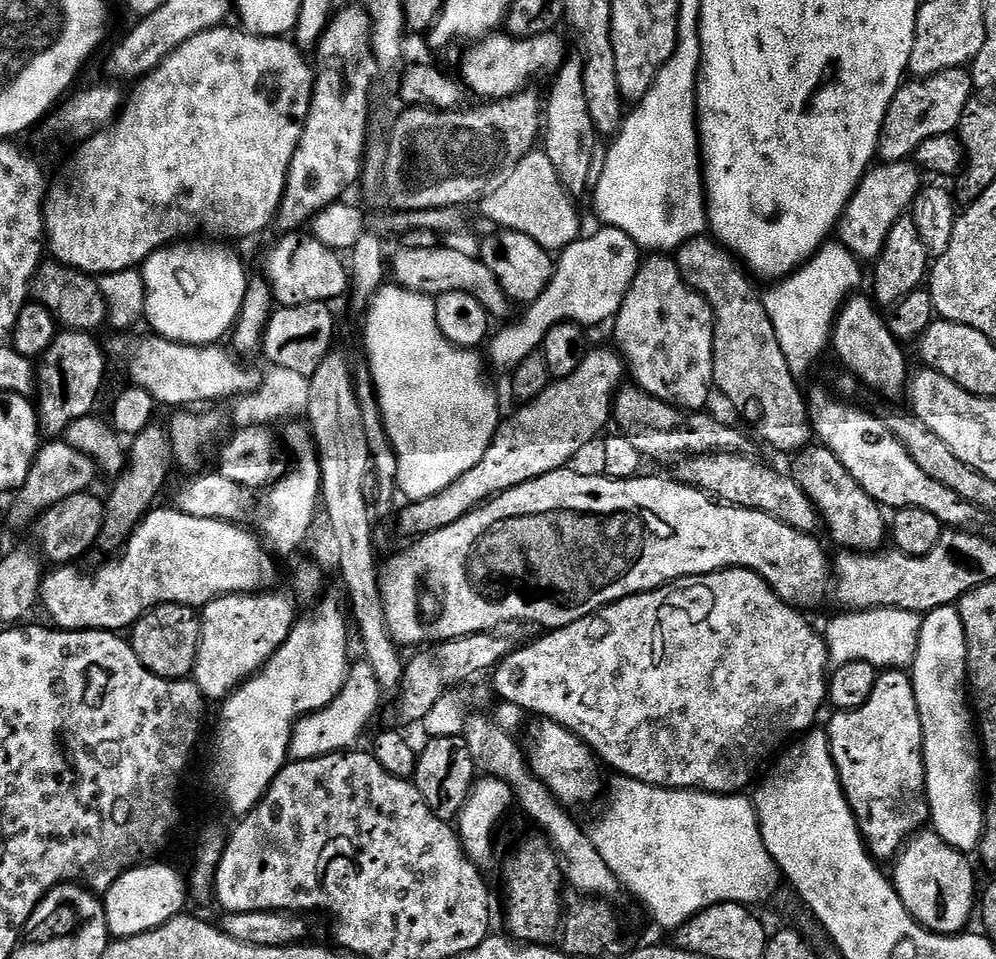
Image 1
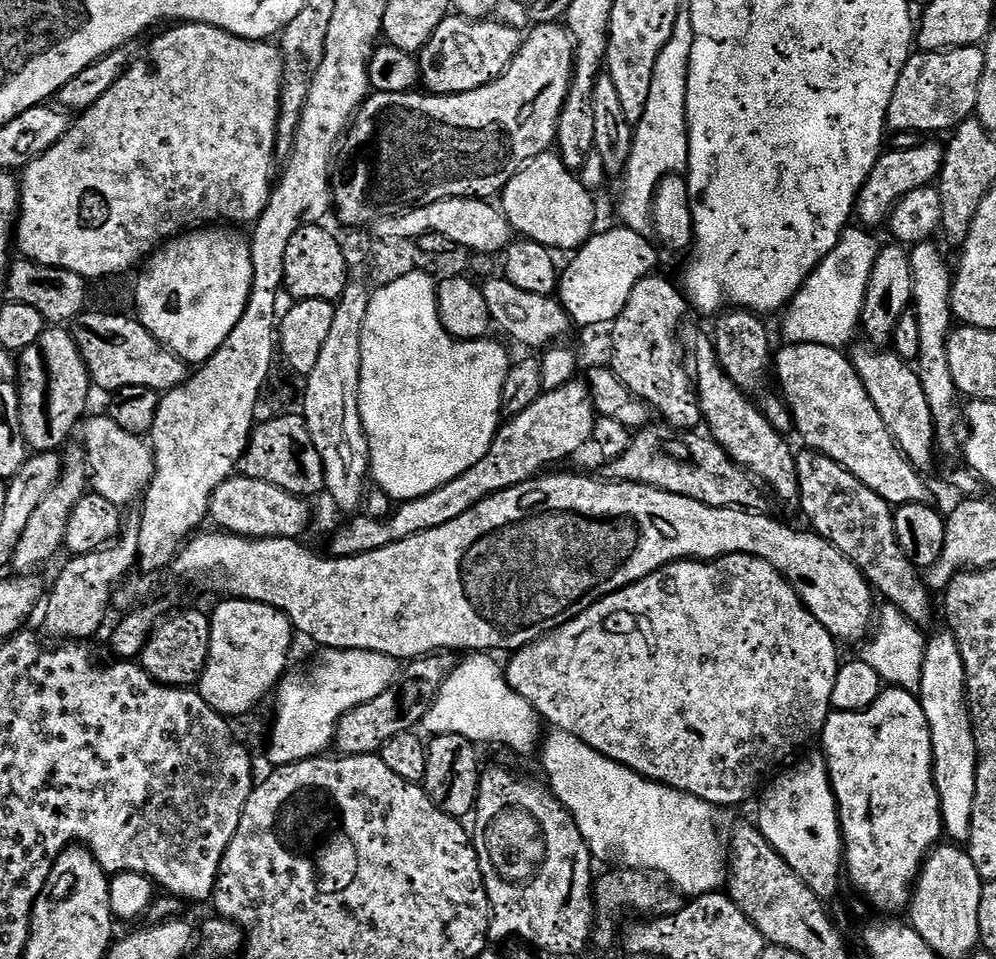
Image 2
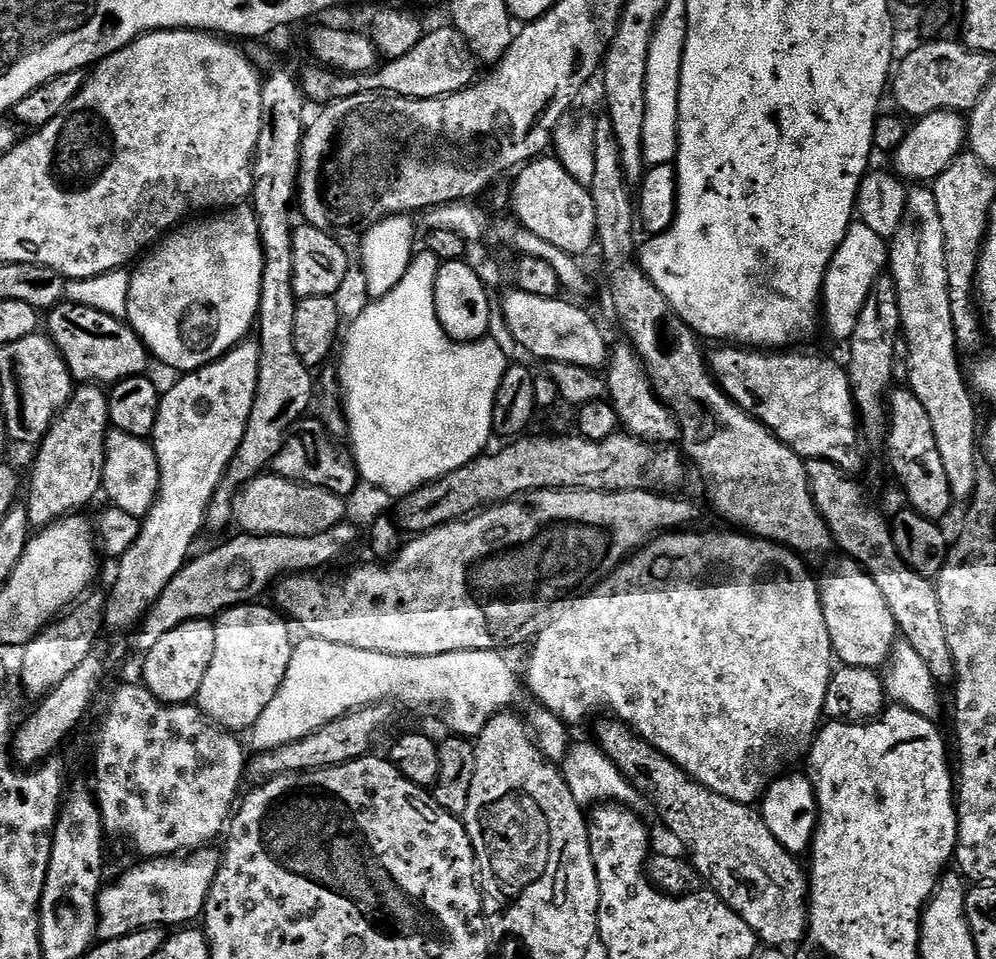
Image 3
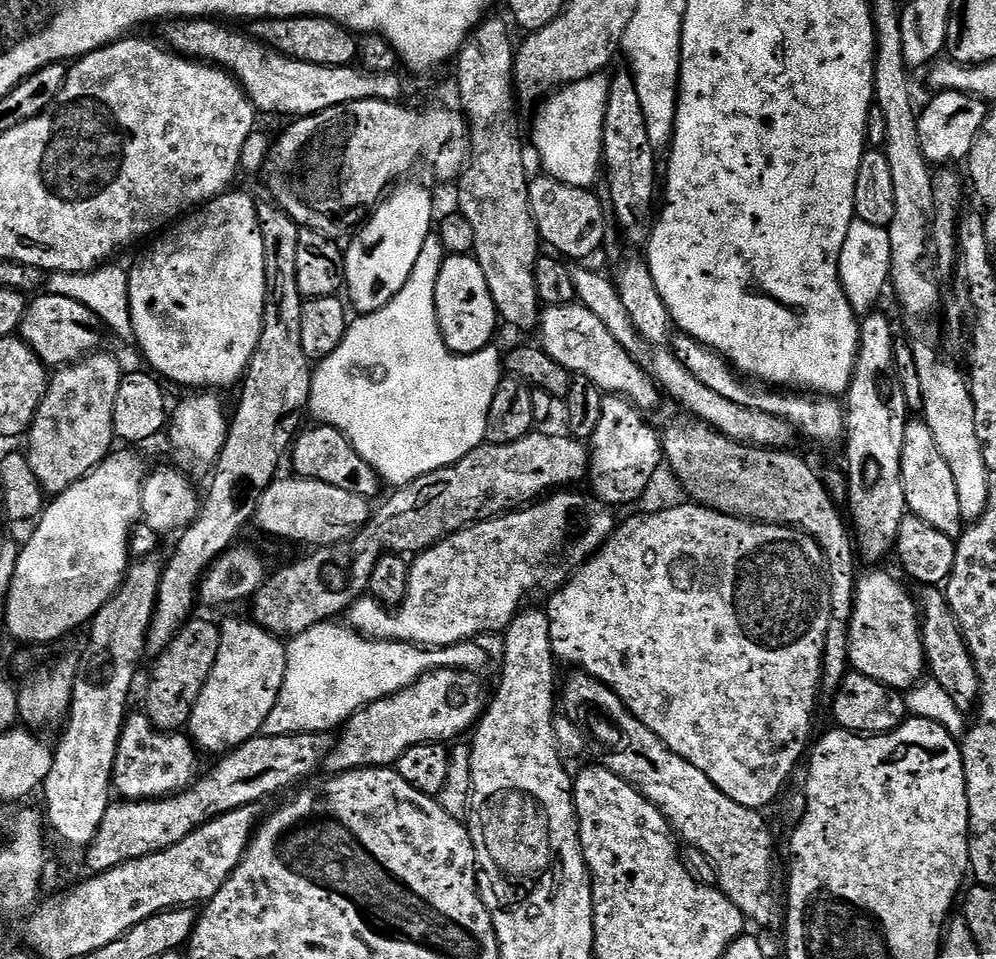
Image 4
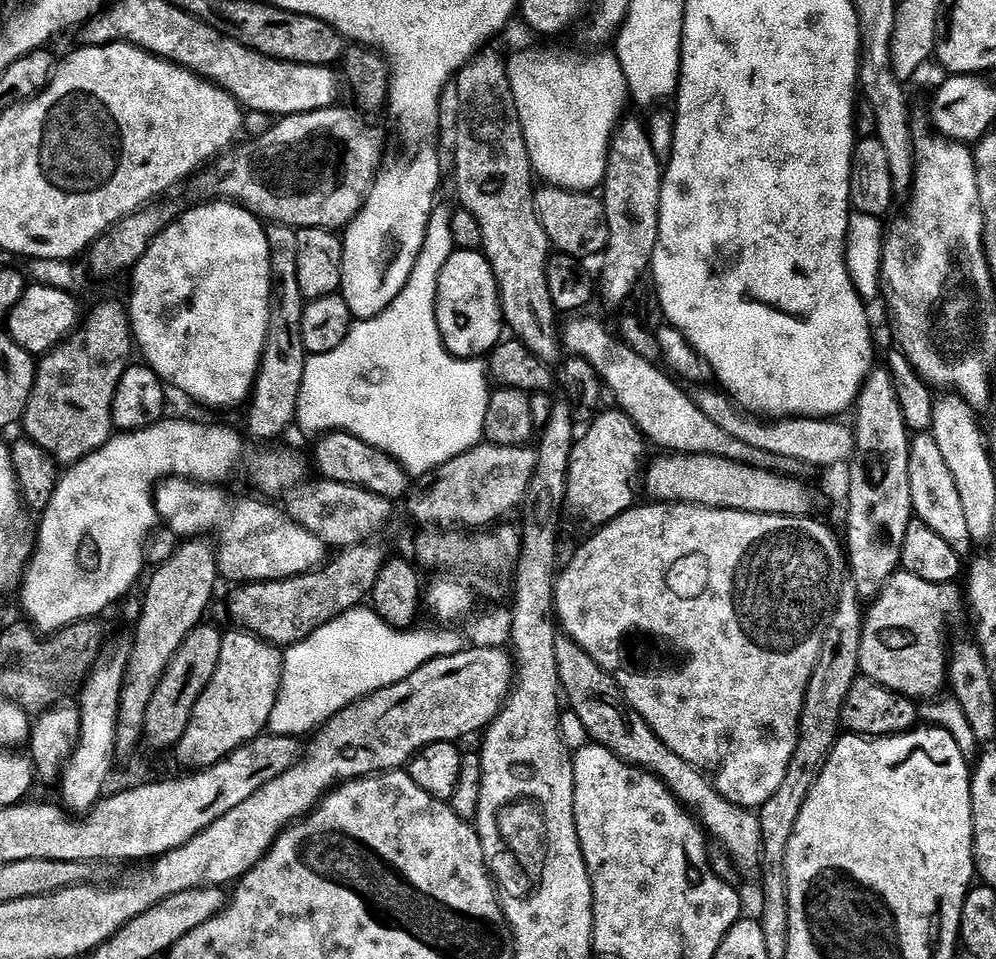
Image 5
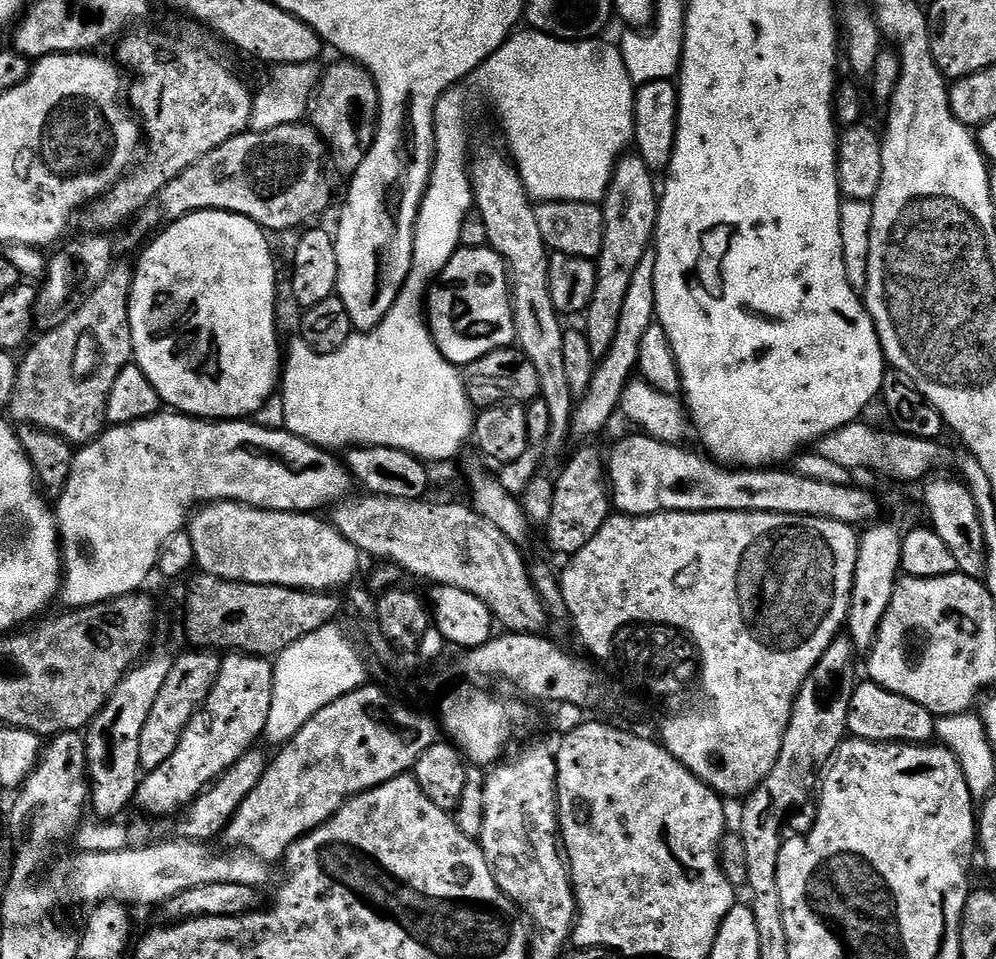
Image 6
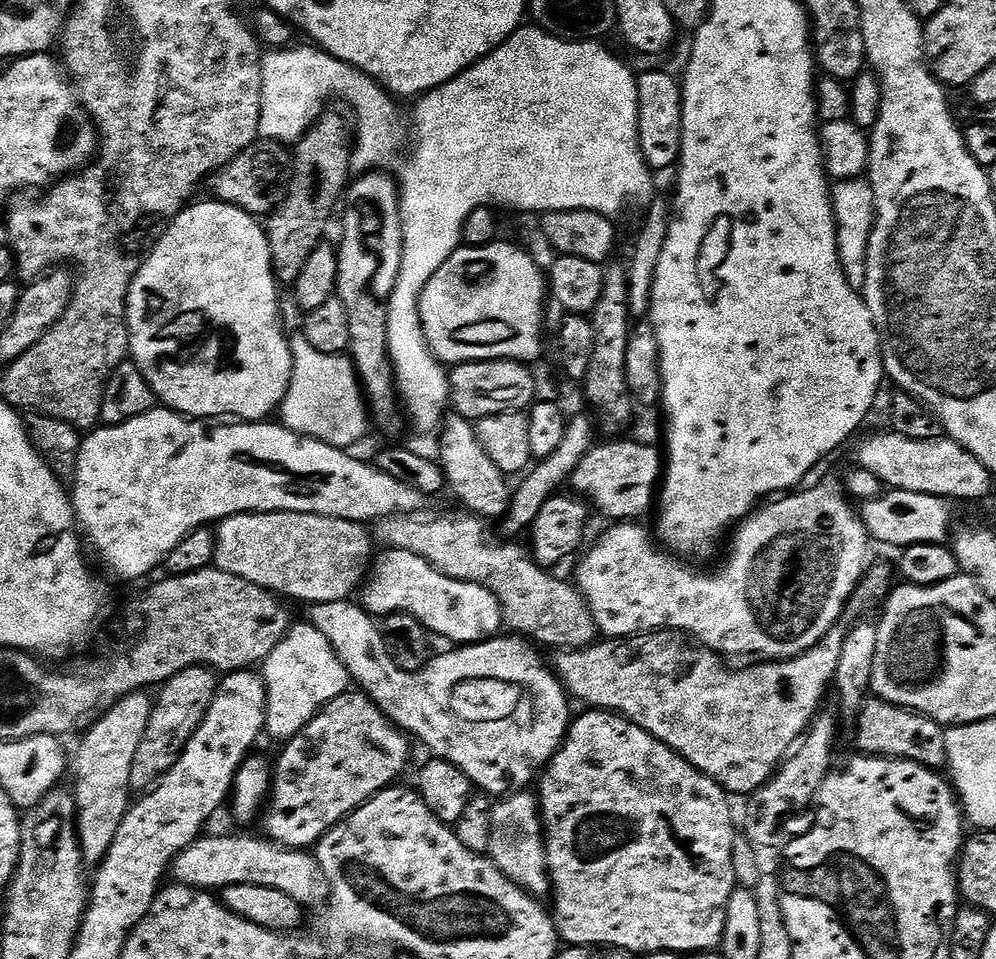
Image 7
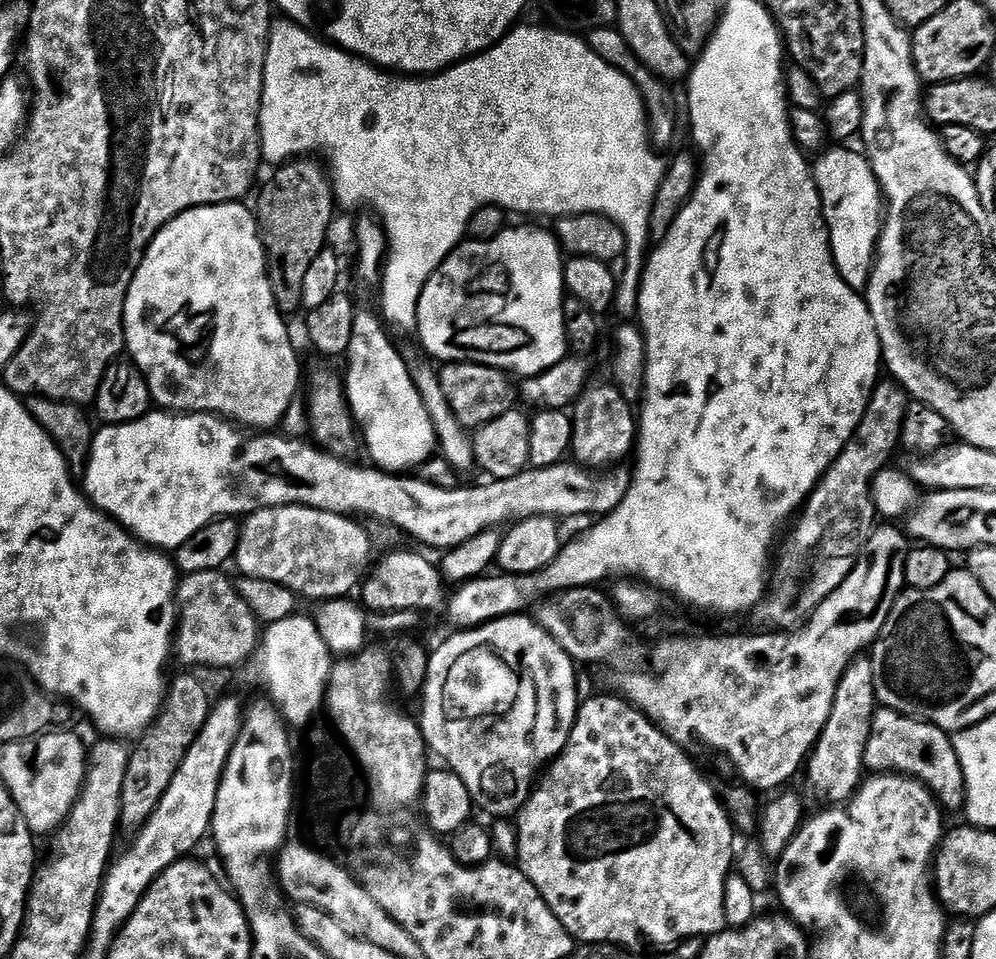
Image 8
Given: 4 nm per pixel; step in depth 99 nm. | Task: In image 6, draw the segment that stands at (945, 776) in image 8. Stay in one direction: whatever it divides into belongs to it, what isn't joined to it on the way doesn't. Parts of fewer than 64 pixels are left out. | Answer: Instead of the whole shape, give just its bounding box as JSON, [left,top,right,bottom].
[848,683,937,744]

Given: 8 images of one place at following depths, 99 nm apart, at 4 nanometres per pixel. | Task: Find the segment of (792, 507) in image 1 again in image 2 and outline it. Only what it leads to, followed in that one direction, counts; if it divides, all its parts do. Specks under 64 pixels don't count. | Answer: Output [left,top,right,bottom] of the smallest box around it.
[607,426,769,513]

